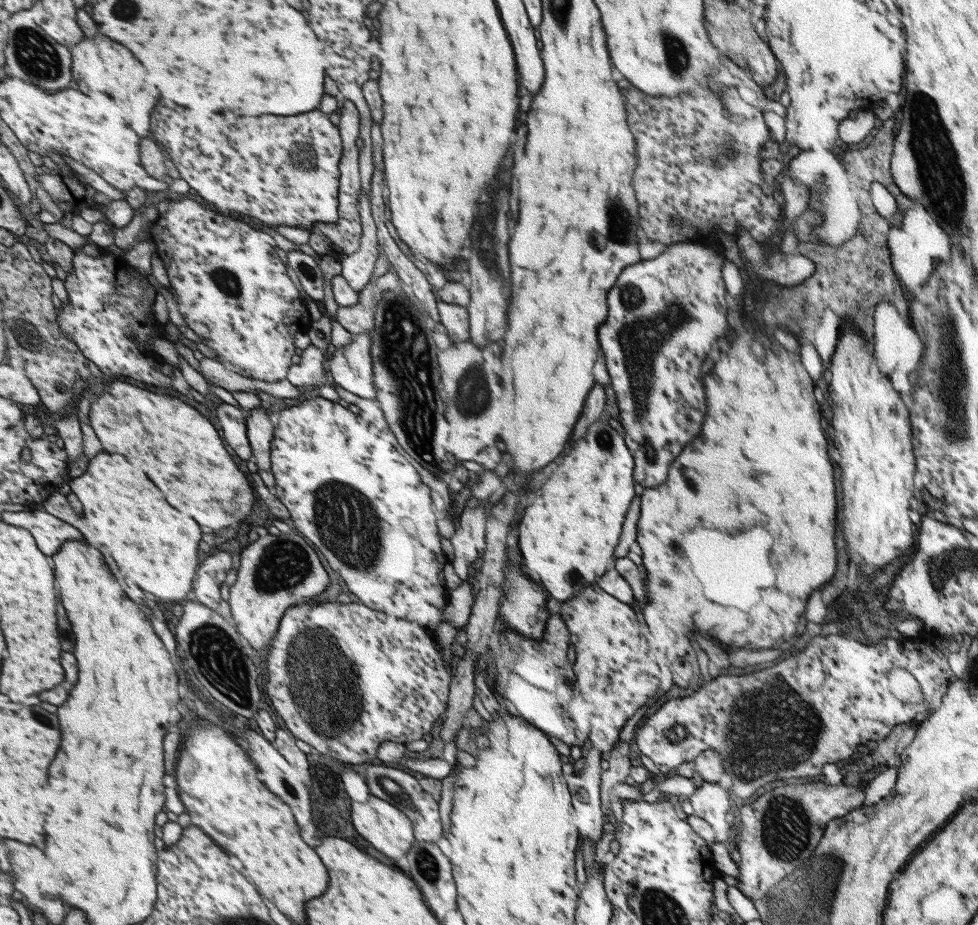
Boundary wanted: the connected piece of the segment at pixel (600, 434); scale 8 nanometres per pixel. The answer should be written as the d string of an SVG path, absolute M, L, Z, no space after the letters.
M600 418L590 425L586 440L580 440L580 444L576 442L562 464L552 465L554 474L546 480L546 488L542 484L542 490L538 490L524 507L520 514L519 536L523 568L533 577L536 576L554 600L564 602L579 596L589 586L596 586L598 579L613 565L612 554L618 546L624 516L636 496L632 468L634 458L622 436L612 430L608 420L604 424Z

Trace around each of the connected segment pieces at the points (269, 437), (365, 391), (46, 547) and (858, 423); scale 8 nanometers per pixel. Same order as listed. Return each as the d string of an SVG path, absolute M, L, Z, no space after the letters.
M267 405L254 409L249 417L249 435L258 458L260 472L268 486L276 488L276 474L272 470L273 442L276 436L276 424L272 422L272 416L268 414Z
M368 332L352 334L351 344L329 352L328 369L334 381L360 398L376 400L373 362Z
M42 510L6 511L3 521L27 528L39 541L40 549L51 559L62 551L68 541L84 540L82 530L55 514Z
M851 321L842 325L841 337L832 355L830 368L826 371L826 379L832 398L832 426L836 430L832 438L838 438L836 450L841 456L838 464L842 470L844 488L844 520L840 520L840 526L844 530L846 550L850 562L855 562L859 569L868 566L875 571L900 557L904 550L914 544L914 528L917 526L912 524L908 514L916 472L912 414L904 406L900 393L894 388L888 375L880 370L872 346L862 338L860 330Z

